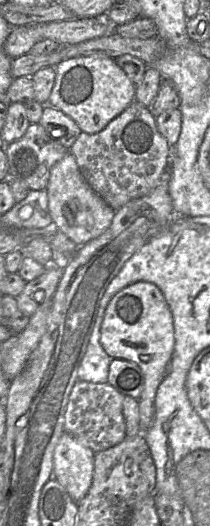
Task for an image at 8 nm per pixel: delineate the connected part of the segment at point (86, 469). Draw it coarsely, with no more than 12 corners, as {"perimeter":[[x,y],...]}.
{"perimeter":[[68,433],[53,476],[72,500],[88,493],[95,453]]}

